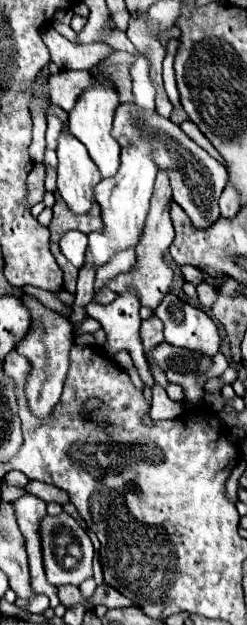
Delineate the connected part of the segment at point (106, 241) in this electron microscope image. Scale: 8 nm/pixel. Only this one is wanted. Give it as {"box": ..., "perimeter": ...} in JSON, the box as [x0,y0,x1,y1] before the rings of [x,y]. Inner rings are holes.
{"box":[86,132,158,266],"perimeter":[[[140,132],[138,138],[132,140],[130,146],[122,148],[122,164],[120,172],[112,180],[102,180],[94,188],[94,198],[102,208],[102,220],[104,220],[104,232],[92,232],[88,234],[88,252],[86,252],[86,264],[102,266],[114,256],[118,250],[136,246],[144,228],[144,220],[150,208],[150,196],[154,188],[154,180],[158,174],[158,166],[152,160],[152,146],[144,132]]]}

